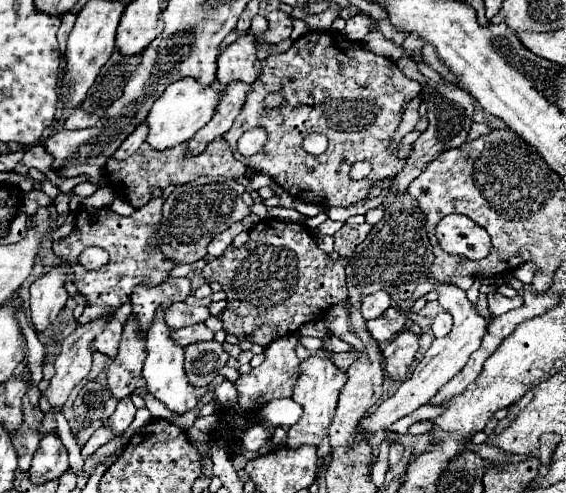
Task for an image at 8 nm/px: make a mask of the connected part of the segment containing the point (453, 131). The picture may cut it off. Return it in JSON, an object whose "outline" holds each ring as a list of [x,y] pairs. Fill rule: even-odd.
{"outline":[[[412,33],[408,36],[402,46],[411,53],[414,57],[417,65],[419,65],[419,71],[421,75],[427,79],[427,85],[423,85],[421,89],[421,105],[425,107],[427,111],[427,119],[429,119],[429,127],[421,133],[421,137],[415,141],[413,145],[413,153],[411,157],[407,159],[407,165],[405,169],[399,173],[399,177],[393,179],[391,187],[389,187],[389,193],[383,201],[383,207],[389,207],[397,201],[397,197],[407,189],[407,185],[423,171],[423,167],[427,165],[427,161],[431,161],[431,157],[447,151],[447,149],[455,149],[459,147],[461,143],[465,143],[467,139],[467,133],[471,129],[471,123],[473,123],[473,99],[469,93],[465,93],[463,89],[459,89],[457,85],[453,85],[451,81],[447,81],[445,77],[441,77],[435,69],[431,69],[425,61],[419,56],[419,52],[422,49],[424,43],[419,39],[416,33]]]}

